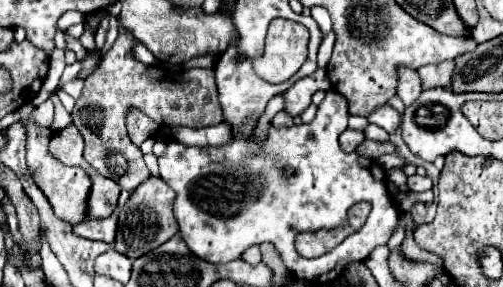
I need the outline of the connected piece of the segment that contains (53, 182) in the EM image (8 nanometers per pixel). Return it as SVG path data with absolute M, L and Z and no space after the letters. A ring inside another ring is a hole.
M31 102L23 104L19 108L21 120L27 122L27 166L29 166L29 172L33 176L33 180L37 182L37 186L41 186L43 194L49 198L55 214L69 224L79 224L85 220L85 210L87 210L85 200L87 200L87 194L91 188L91 180L87 178L87 174L83 170L75 170L71 166L65 166L55 156L51 156L51 152L47 150L47 144L49 144L49 138L53 132L51 132L51 128L39 128L39 126L29 122L29 112L33 108L35 106Z

